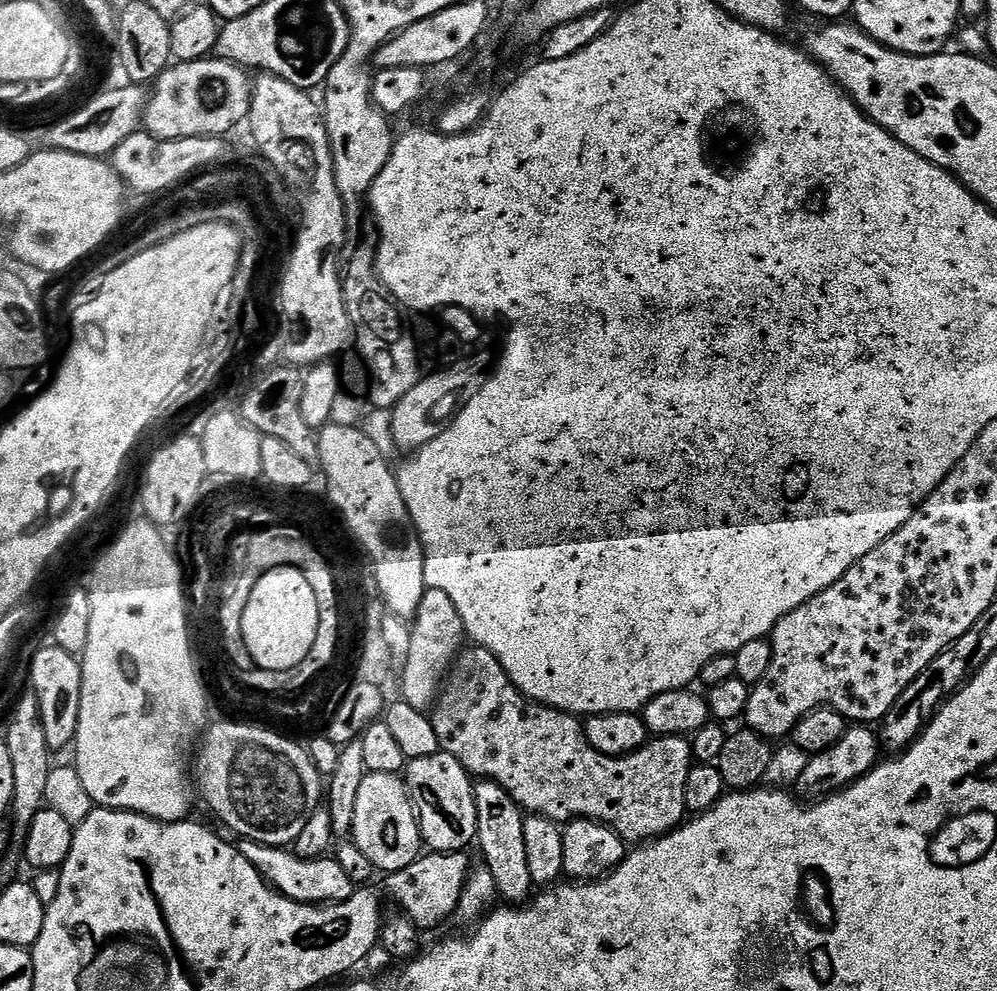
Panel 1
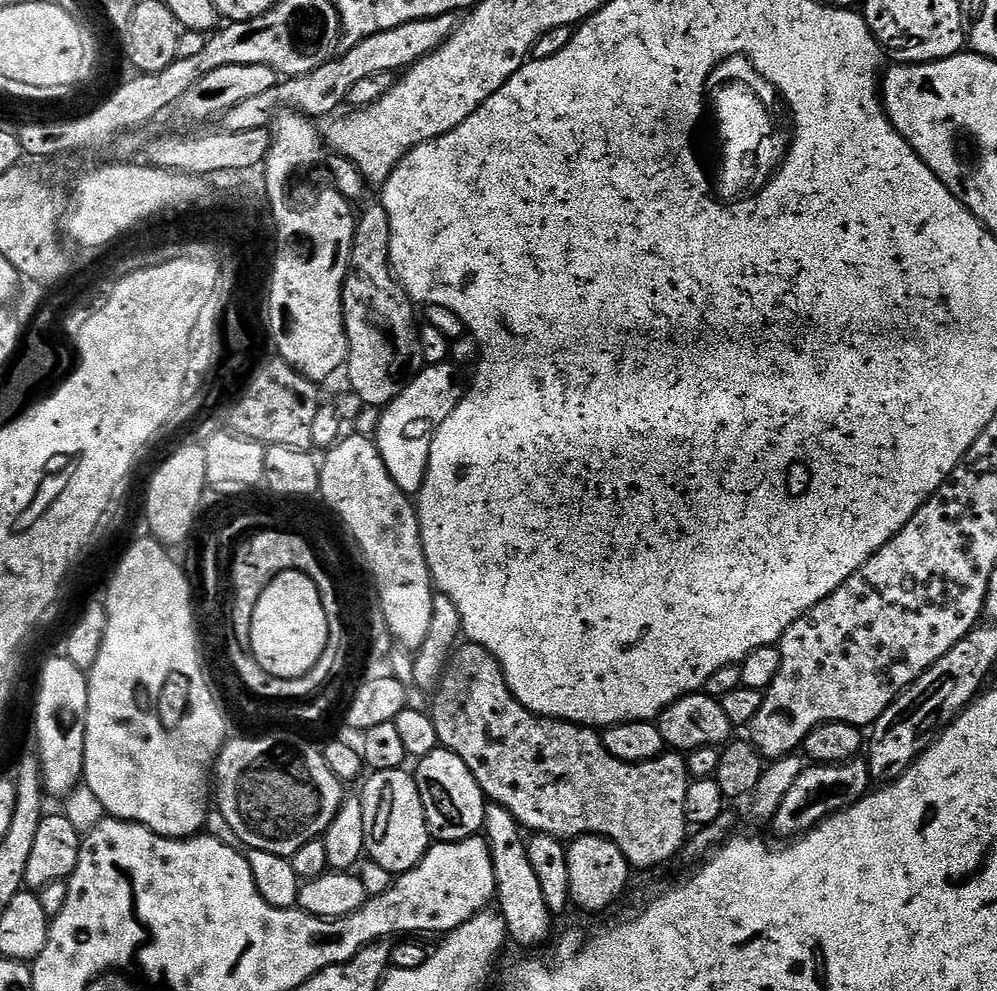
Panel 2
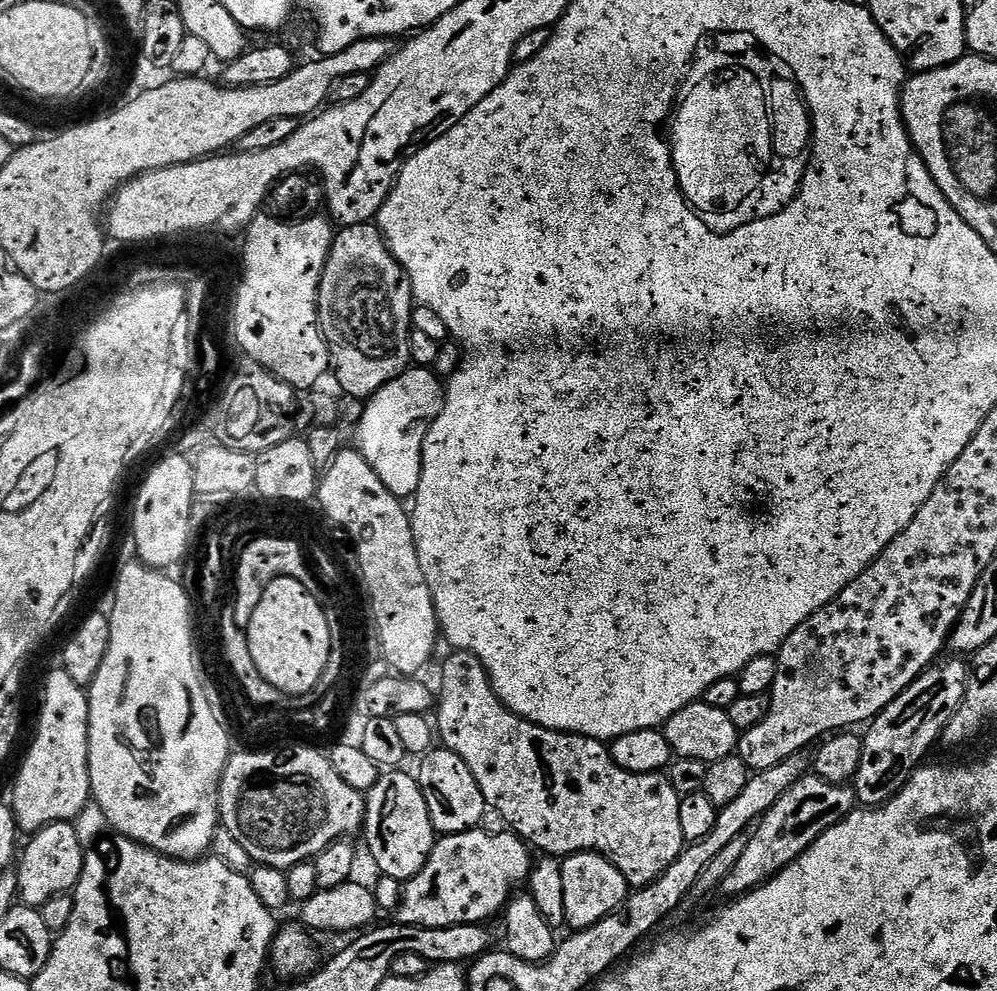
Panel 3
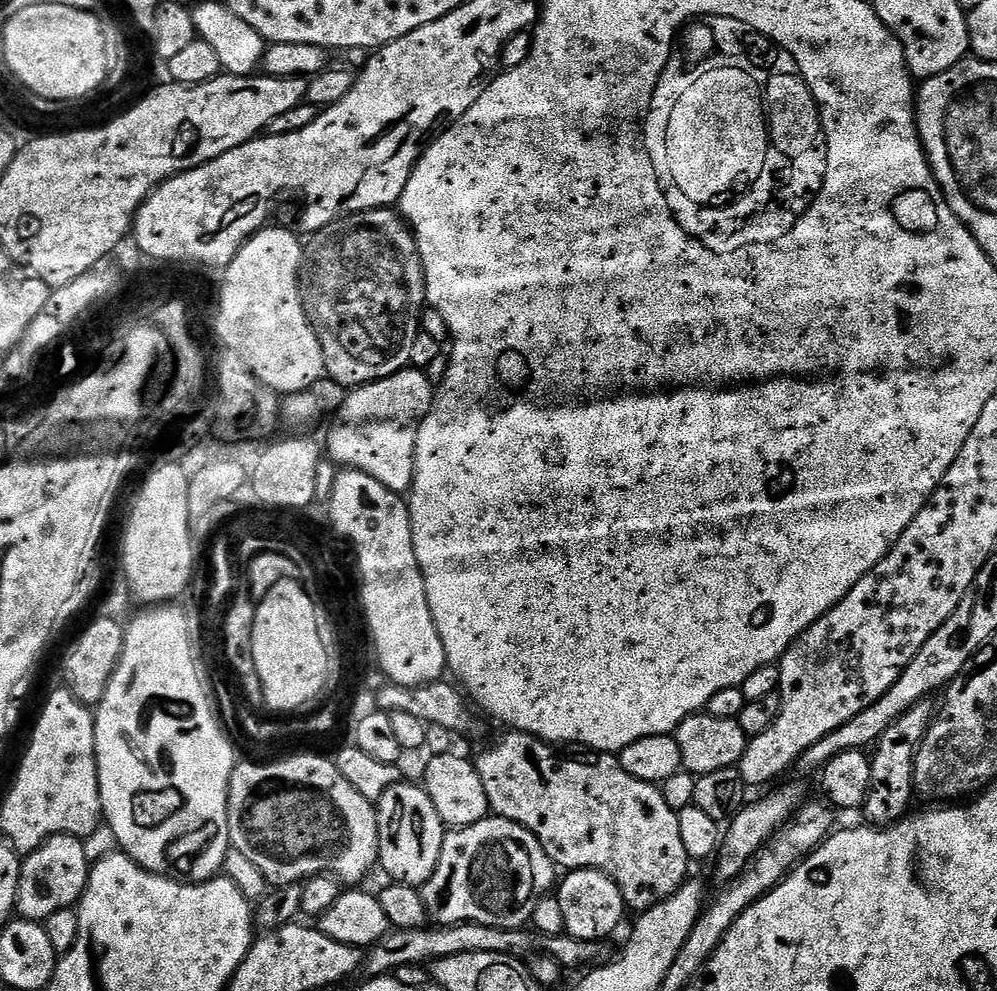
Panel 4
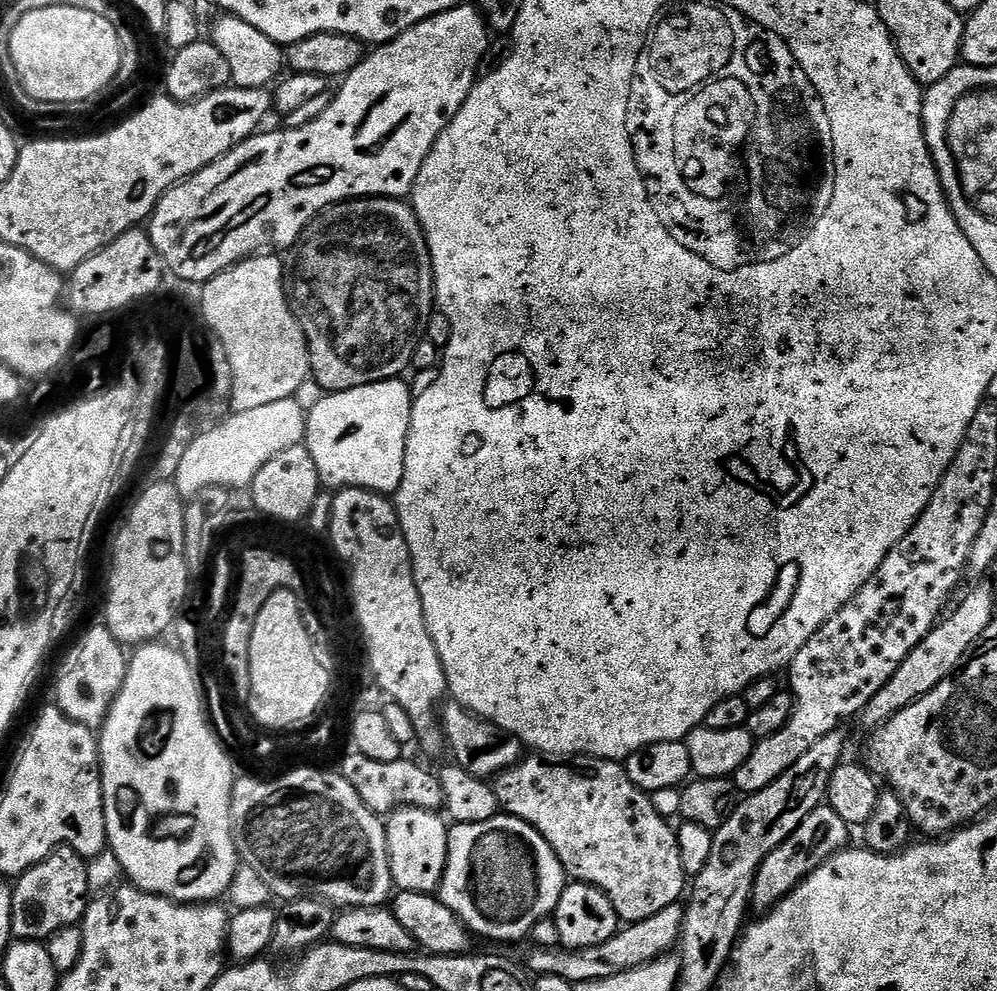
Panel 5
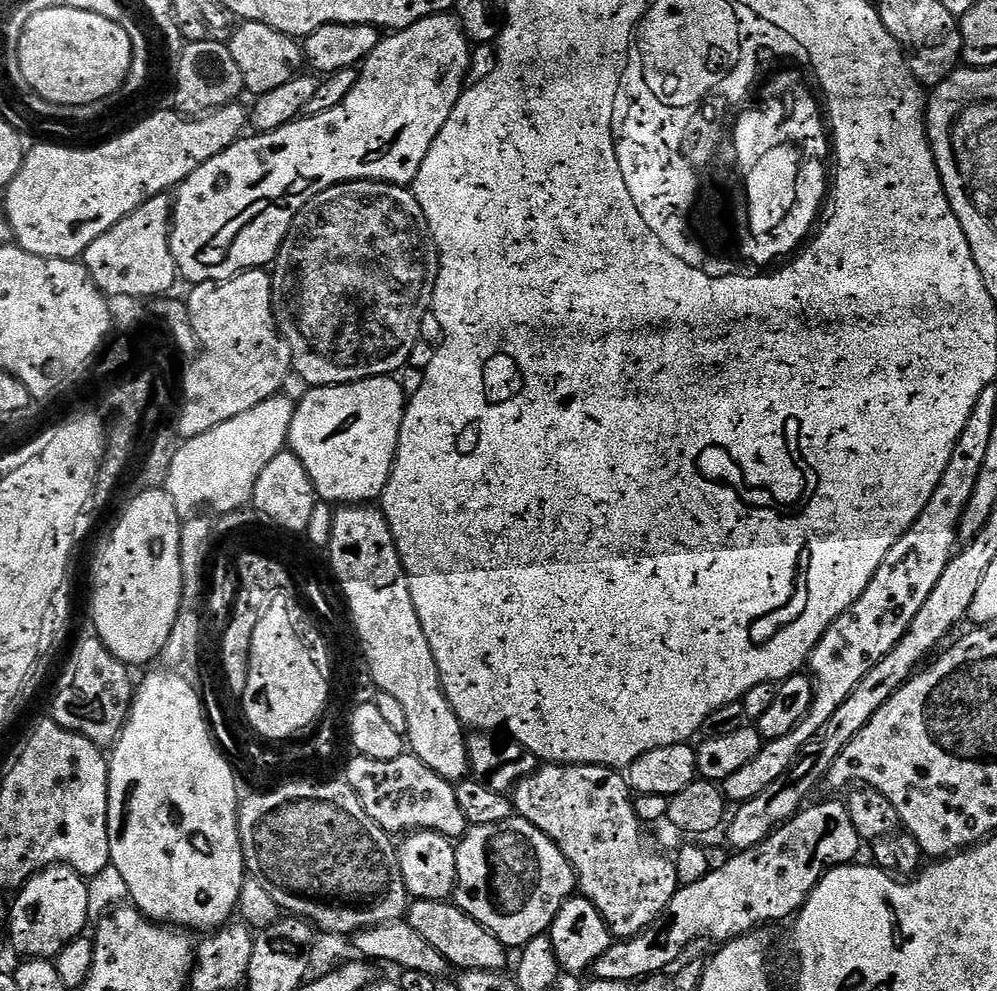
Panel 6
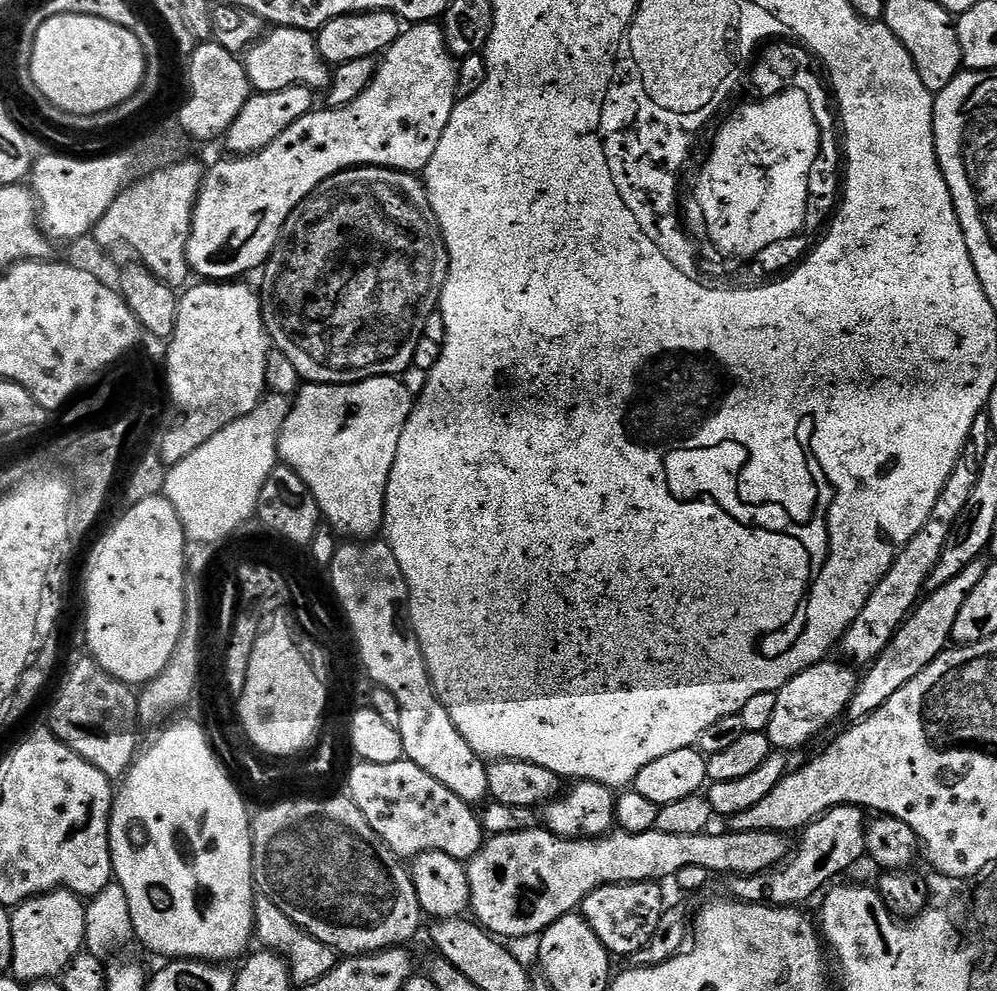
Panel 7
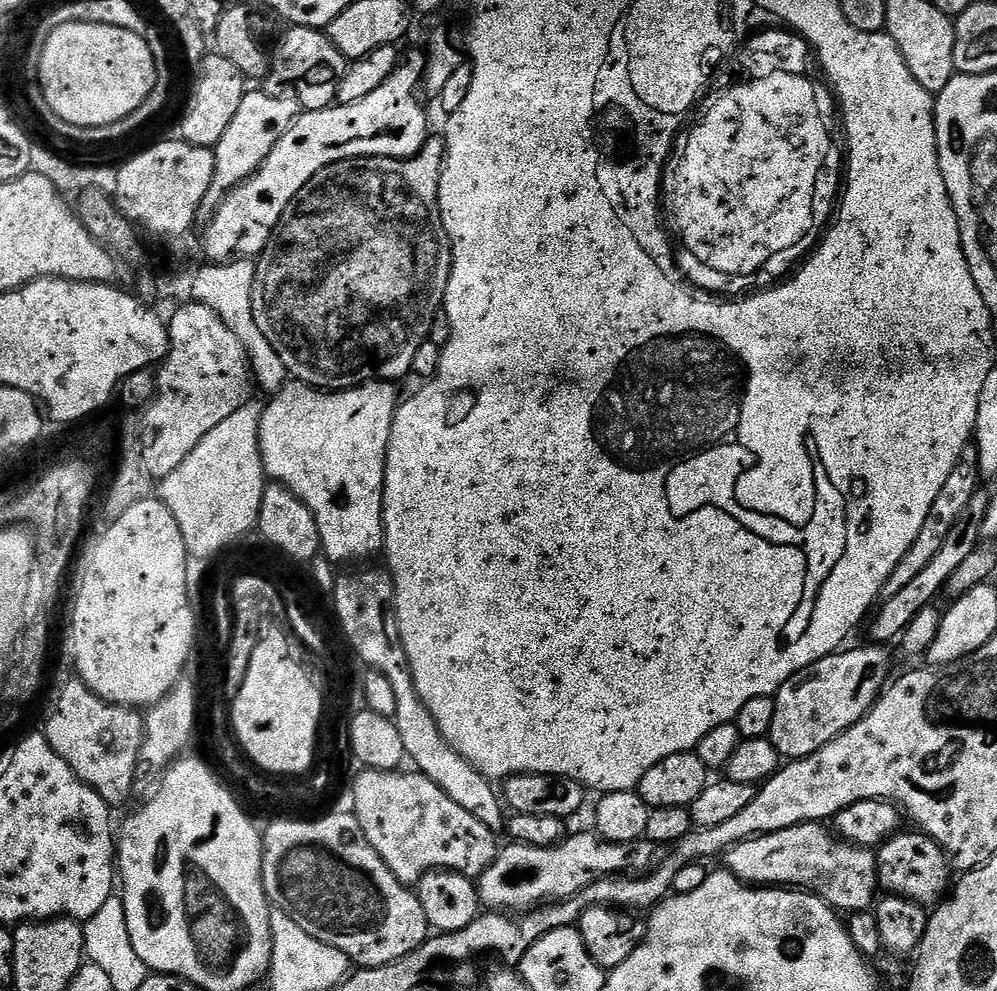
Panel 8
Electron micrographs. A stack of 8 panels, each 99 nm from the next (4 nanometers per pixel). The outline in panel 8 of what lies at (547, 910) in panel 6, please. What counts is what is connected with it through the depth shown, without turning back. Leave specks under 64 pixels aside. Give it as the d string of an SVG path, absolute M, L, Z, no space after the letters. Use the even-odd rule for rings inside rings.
M817 822L774 830L765 836L751 836L749 840L729 848L722 860L728 863L725 864L727 871L733 872L745 884L791 886L796 890L807 890L840 914L869 911L878 893L876 852L861 848L858 844L849 844L824 828L827 827ZM595 831L580 832L577 836L569 835L554 845L553 848L539 848L529 844L509 843L509 848L501 847L496 853L496 860L478 877L478 891L483 907L505 914L531 912L541 904L550 904L558 900L569 900L576 896L586 886L603 876L618 876L621 874L643 874L652 871L661 859L661 849L647 838L635 840L632 844L612 844L604 840Z

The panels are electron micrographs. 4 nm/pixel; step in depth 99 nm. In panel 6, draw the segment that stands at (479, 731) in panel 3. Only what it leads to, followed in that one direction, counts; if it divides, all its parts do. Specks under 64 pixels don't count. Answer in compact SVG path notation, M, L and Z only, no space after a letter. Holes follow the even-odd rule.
M545 763L543 766L537 767L534 774L530 774L523 782L516 785L514 791L511 793L510 799L515 811L518 813L519 819L529 820L534 827L538 830L542 830L542 834L546 834L562 850L562 854L568 859L570 866L575 870L578 877L579 895L585 896L585 898L596 907L598 914L602 914L606 926L610 929L616 940L628 940L631 936L639 934L639 932L645 932L645 930L660 917L662 910L666 910L670 898L674 898L677 888L681 887L678 882L675 863L673 863L669 857L667 860L658 849L652 848L651 842L648 841L648 836L644 833L647 832L645 825L641 824L639 818L637 818L636 811L632 805L634 793L632 789L628 787L627 779L625 779L617 769L603 768L597 764Z

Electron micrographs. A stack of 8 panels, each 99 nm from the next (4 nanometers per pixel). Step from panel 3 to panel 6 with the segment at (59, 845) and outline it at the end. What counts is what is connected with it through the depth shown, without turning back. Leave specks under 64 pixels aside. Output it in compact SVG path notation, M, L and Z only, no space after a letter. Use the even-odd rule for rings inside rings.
M51 864L36 876L31 876L24 887L15 893L16 901L12 900L7 909L6 926L8 936L12 939L12 948L20 958L30 960L55 961L56 956L74 938L85 935L90 919L90 894L88 893L88 880L75 872L69 864Z

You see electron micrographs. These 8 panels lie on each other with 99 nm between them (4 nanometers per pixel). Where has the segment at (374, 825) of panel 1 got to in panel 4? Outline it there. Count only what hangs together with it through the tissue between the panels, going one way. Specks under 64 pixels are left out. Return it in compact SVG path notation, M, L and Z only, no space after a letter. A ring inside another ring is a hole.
M401 782L384 791L375 805L378 822L379 867L389 881L406 884L409 888L419 889L434 874L442 854L442 842L446 825L438 818L434 802L419 783Z

